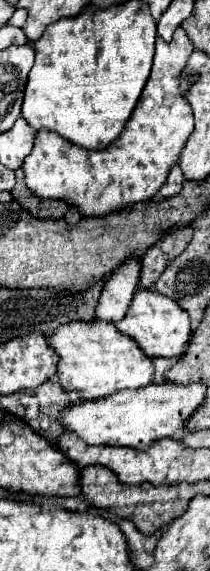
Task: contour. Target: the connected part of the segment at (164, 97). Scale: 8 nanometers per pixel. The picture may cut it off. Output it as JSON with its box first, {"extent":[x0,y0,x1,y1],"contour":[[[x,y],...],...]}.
{"extent":[22,28,194,216],"contour":[[[182,28],[176,30],[172,42],[156,38],[150,78],[122,136],[112,146],[88,152],[56,132],[38,130],[34,148],[22,166],[26,186],[40,198],[64,200],[76,206],[82,216],[106,216],[122,206],[150,200],[164,184],[168,170],[178,164],[180,150],[194,130],[192,108],[180,92],[180,72],[192,50],[194,46]]]}

